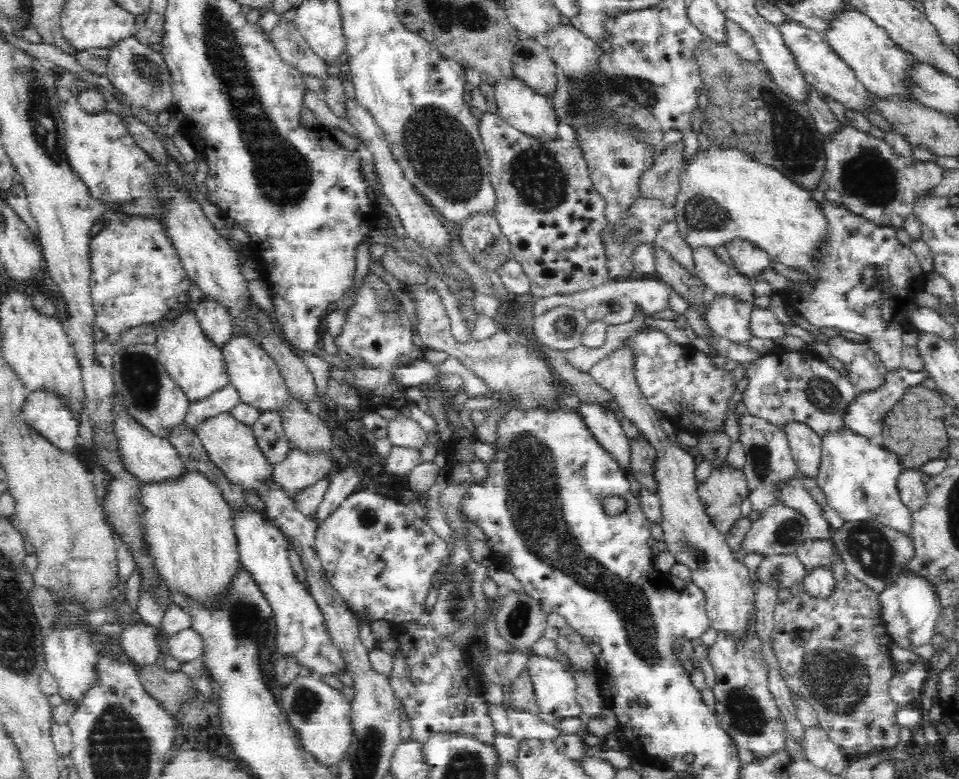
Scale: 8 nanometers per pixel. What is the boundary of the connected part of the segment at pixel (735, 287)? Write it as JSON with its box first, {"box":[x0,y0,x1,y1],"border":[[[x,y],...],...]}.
{"box":[693,245,753,302],"border":[[[705,245],[693,250],[696,276],[715,294],[734,294],[734,297],[753,302],[753,288],[737,270],[729,269],[712,248]]]}

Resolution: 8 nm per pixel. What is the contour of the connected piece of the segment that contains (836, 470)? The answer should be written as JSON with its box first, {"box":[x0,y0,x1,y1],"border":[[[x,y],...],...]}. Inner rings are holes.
{"box":[817,426,911,533],"border":[[[840,426],[820,434],[817,483],[830,507],[848,522],[876,519],[886,526],[907,533],[911,511],[904,506],[896,489],[896,478],[901,468],[896,455],[861,433]]]}

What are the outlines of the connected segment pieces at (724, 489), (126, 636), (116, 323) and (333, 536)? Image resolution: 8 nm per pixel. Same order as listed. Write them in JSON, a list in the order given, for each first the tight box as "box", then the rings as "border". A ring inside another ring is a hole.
[{"box":[698,460,749,536],"border":[[[725,460],[719,467],[716,467],[708,478],[699,482],[698,492],[714,529],[725,536],[727,532],[732,530],[734,523],[742,519],[740,505],[749,496],[747,478],[743,469],[736,469]]]},{"box":[121,621,163,670],"border":[[[143,621],[123,630],[121,634],[125,656],[136,670],[156,665],[156,658],[163,647],[156,630]]]},{"box":[89,211,189,344],"border":[[[115,211],[106,215],[105,221],[108,223],[107,227],[92,237],[90,242],[92,270],[89,288],[94,322],[114,344],[121,331],[142,324],[154,325],[165,317],[170,308],[186,307],[189,301],[189,278],[159,222],[152,218],[129,217]]]},{"box":[315,489,451,623],"border":[[[368,489],[361,490],[352,493],[346,497],[346,500],[342,501],[342,504],[338,505],[338,508],[334,510],[326,519],[319,522],[318,528],[315,532],[315,547],[320,559],[322,568],[326,571],[326,578],[330,581],[330,584],[341,594],[341,597],[345,600],[345,603],[356,614],[356,616],[362,616],[367,618],[371,623],[377,620],[385,620],[389,623],[410,623],[416,622],[416,619],[425,612],[426,596],[430,592],[430,588],[435,584],[432,582],[432,577],[446,568],[451,562],[450,547],[448,542],[436,535],[436,532],[423,520],[421,520],[411,506],[398,504],[392,499],[386,499],[384,495],[380,495],[369,491]]]}]

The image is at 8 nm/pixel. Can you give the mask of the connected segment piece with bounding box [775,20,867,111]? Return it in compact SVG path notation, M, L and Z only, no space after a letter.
M782 22L775 25L782 36L784 46L790 51L794 65L802 73L804 82L812 85L823 96L842 102L848 109L866 109L864 85L855 77L854 71L830 48L822 31L806 28L799 22Z

